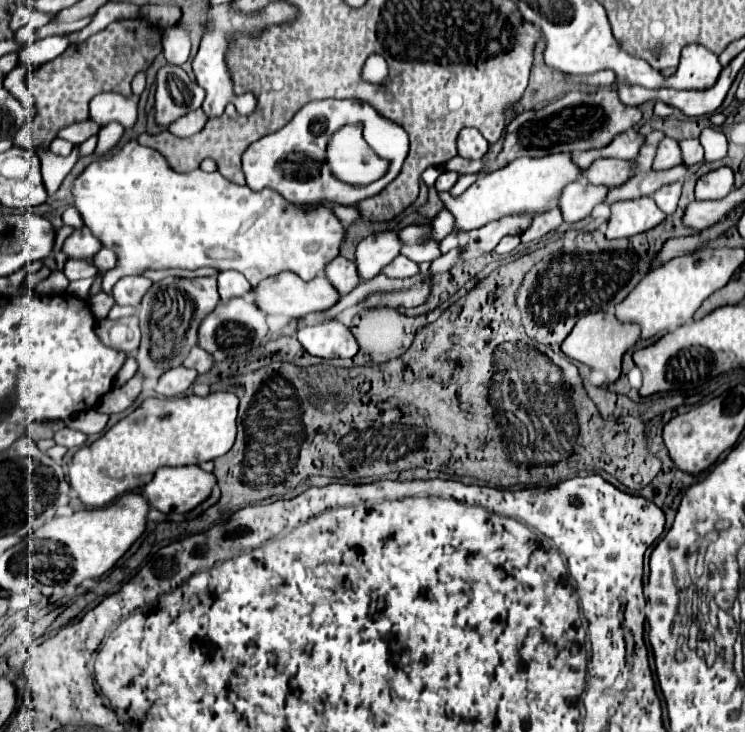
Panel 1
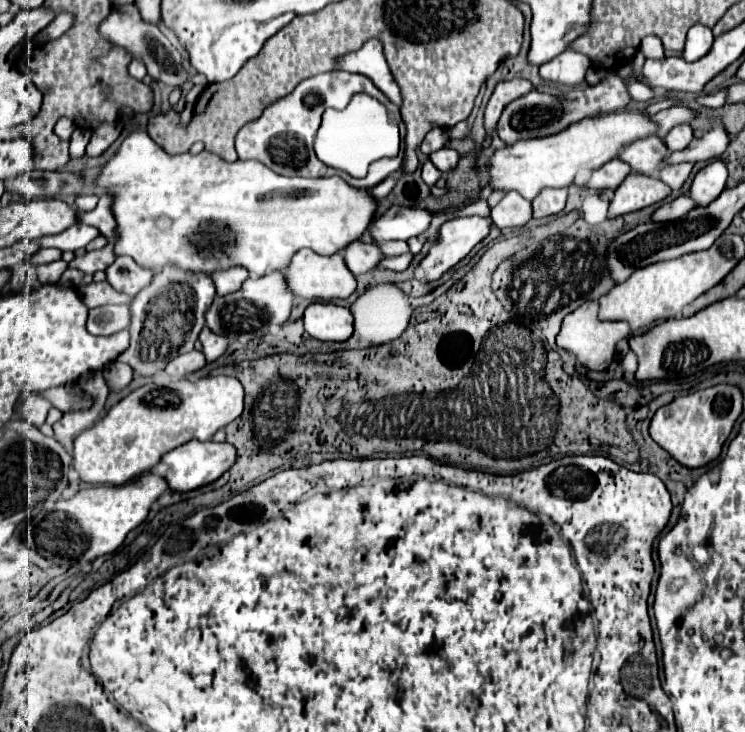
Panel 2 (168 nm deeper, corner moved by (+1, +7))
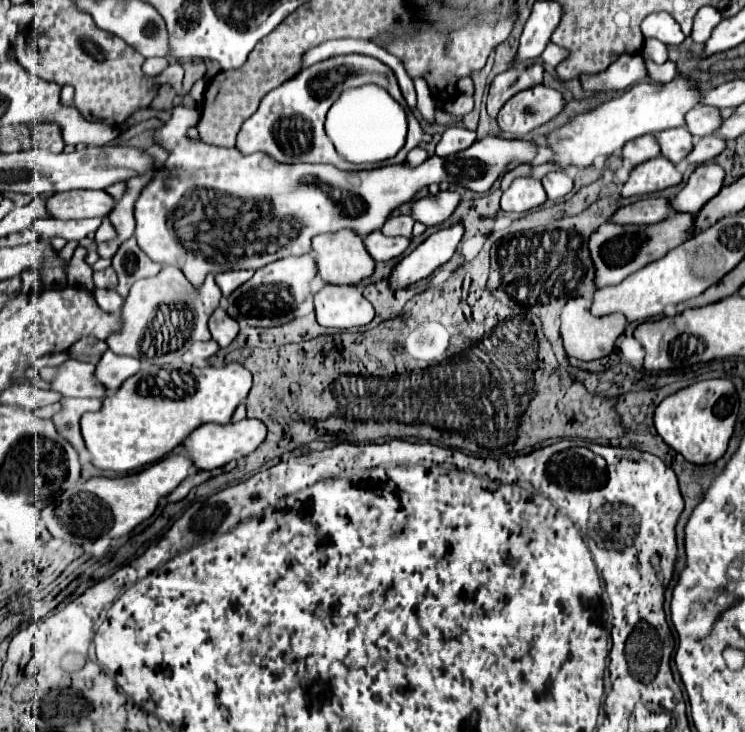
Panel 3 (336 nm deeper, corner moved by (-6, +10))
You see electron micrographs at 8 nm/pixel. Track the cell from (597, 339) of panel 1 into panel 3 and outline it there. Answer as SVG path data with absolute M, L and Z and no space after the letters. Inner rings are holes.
M572 297L562 309L562 325L560 333L564 339L564 349L568 355L580 359L580 361L594 361L600 357L606 357L612 353L616 339L622 335L626 327L626 317L622 313L612 313L604 317L594 317L590 313L590 299L588 297Z

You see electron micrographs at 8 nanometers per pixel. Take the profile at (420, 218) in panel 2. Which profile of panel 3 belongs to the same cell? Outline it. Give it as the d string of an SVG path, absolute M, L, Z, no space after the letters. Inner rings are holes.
M440 191L434 197L428 195L424 199L418 199L412 207L412 217L416 221L422 221L426 227L440 225L454 213L458 203L460 203L458 191Z

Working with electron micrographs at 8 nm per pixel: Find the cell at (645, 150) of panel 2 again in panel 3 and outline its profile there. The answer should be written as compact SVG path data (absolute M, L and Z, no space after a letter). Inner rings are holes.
M686 127L664 129L656 137L662 147L662 155L668 157L674 165L678 165L690 153L690 149L694 145L694 137L688 133Z

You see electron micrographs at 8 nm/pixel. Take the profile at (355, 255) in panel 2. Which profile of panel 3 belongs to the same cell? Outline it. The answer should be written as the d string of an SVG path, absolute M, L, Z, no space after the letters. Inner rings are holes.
M372 231L364 237L364 245L374 261L388 261L402 255L410 241L408 237L384 237L380 231Z

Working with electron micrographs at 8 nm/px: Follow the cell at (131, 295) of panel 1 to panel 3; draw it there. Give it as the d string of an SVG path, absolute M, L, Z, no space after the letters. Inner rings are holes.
M134 237L124 241L124 245L120 245L116 255L112 257L112 267L118 275L116 291L120 297L128 295L134 281L138 281L142 277L152 277L162 269L160 263L150 261L150 257L138 247Z

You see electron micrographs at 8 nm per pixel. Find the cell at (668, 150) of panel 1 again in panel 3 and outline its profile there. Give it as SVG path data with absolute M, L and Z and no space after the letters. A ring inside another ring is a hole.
M696 105L686 115L686 127L694 137L706 137L716 129L720 129L720 125L722 125L722 115L718 107Z

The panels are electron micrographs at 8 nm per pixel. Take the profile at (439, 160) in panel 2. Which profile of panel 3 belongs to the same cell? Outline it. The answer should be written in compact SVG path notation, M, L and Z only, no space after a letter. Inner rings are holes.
M448 127L436 145L436 155L440 157L454 155L472 145L474 141L476 141L476 131L470 131L466 127Z

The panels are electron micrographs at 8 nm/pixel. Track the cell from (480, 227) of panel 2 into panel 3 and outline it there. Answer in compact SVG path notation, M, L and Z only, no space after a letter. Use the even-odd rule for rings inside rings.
M462 223L436 231L424 243L420 243L410 255L402 257L392 267L388 283L392 283L394 289L400 289L420 279L426 279L428 275L432 275L432 271L436 271L454 255L456 245L462 239L462 235L464 235Z

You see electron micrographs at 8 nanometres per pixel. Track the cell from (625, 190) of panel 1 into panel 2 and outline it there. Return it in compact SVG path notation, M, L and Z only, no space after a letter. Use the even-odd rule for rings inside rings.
M715 128L705 132L701 138L693 140L685 150L681 152L671 152L665 158L665 164L677 164L677 162L703 162L703 160L713 160L719 158L725 148L727 148L727 132L723 128Z

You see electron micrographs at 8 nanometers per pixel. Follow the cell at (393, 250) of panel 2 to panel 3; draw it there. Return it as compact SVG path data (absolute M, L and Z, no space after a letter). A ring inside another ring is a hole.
M396 215L396 217L388 217L388 221L382 225L382 233L388 235L388 237L394 237L394 235L406 235L406 237L412 237L412 215Z

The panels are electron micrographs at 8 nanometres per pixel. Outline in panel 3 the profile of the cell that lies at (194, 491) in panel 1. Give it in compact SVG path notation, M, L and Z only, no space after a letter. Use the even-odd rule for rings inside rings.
M242 419L238 423L226 423L226 425L216 425L216 423L208 423L208 425L200 425L198 429L194 429L186 441L184 441L184 453L194 461L194 465L198 469L210 471L216 467L226 465L232 459L240 459L246 457L248 453L252 453L264 439L266 439L266 425L260 419Z

